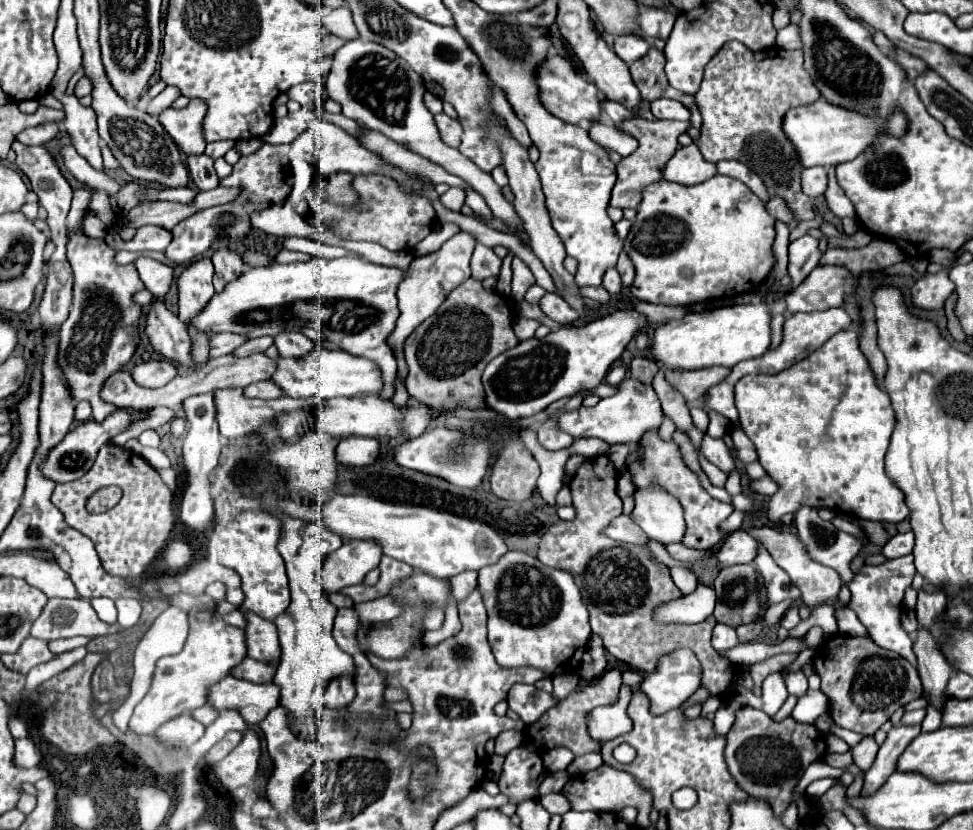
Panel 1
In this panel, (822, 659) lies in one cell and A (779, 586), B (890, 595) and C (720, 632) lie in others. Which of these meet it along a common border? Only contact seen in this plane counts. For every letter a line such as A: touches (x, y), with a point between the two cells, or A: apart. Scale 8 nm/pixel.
A: apart
B: touches (891, 651)
C: apart

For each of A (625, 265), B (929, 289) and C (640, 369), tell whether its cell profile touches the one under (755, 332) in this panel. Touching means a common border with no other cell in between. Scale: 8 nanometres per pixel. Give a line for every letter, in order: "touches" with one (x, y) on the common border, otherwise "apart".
A: apart
B: apart
C: touches (653, 360)

